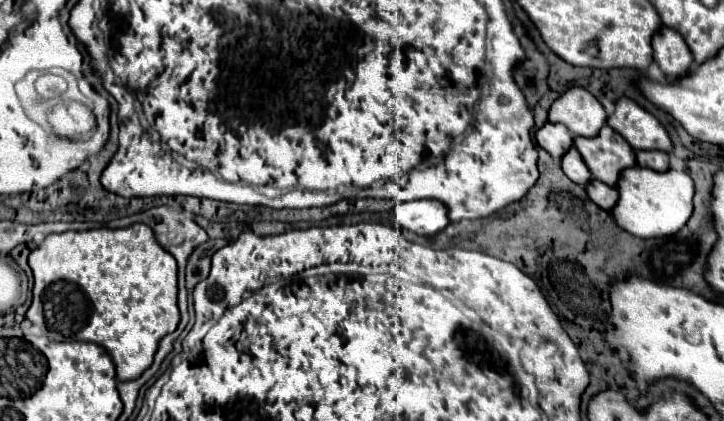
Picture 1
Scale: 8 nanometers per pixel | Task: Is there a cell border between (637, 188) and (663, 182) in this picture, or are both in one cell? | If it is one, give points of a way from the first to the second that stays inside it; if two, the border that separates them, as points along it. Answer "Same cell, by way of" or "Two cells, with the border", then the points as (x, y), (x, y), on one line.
Same cell, by way of (650, 186)

